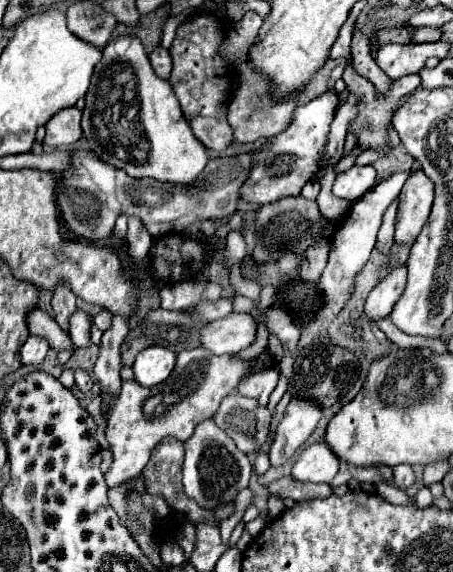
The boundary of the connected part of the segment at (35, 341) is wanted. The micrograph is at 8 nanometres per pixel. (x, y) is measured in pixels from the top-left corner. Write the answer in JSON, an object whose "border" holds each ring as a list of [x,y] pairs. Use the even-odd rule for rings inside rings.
{"border":[[[28,336],[26,344],[20,350],[22,364],[34,364],[34,366],[38,366],[44,360],[44,356],[46,356],[48,350],[50,350],[50,346],[48,346],[46,340],[42,340],[42,336]]]}

